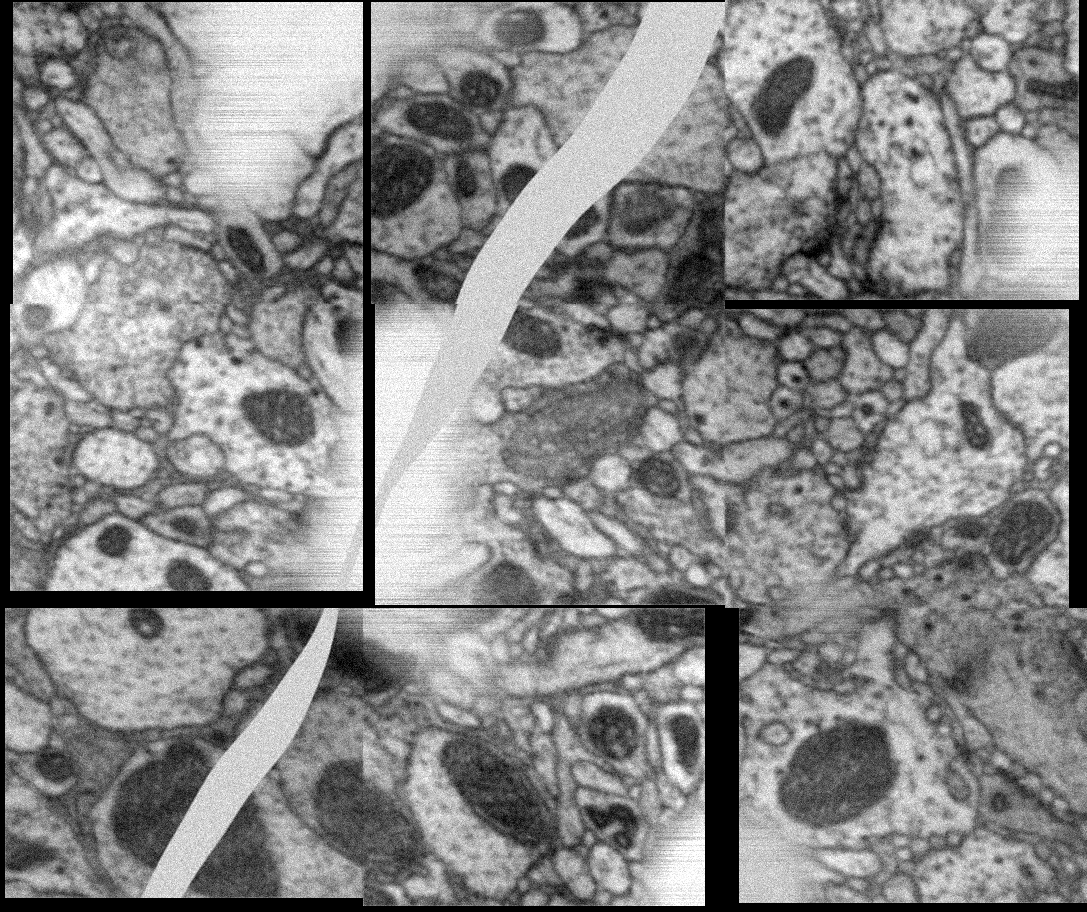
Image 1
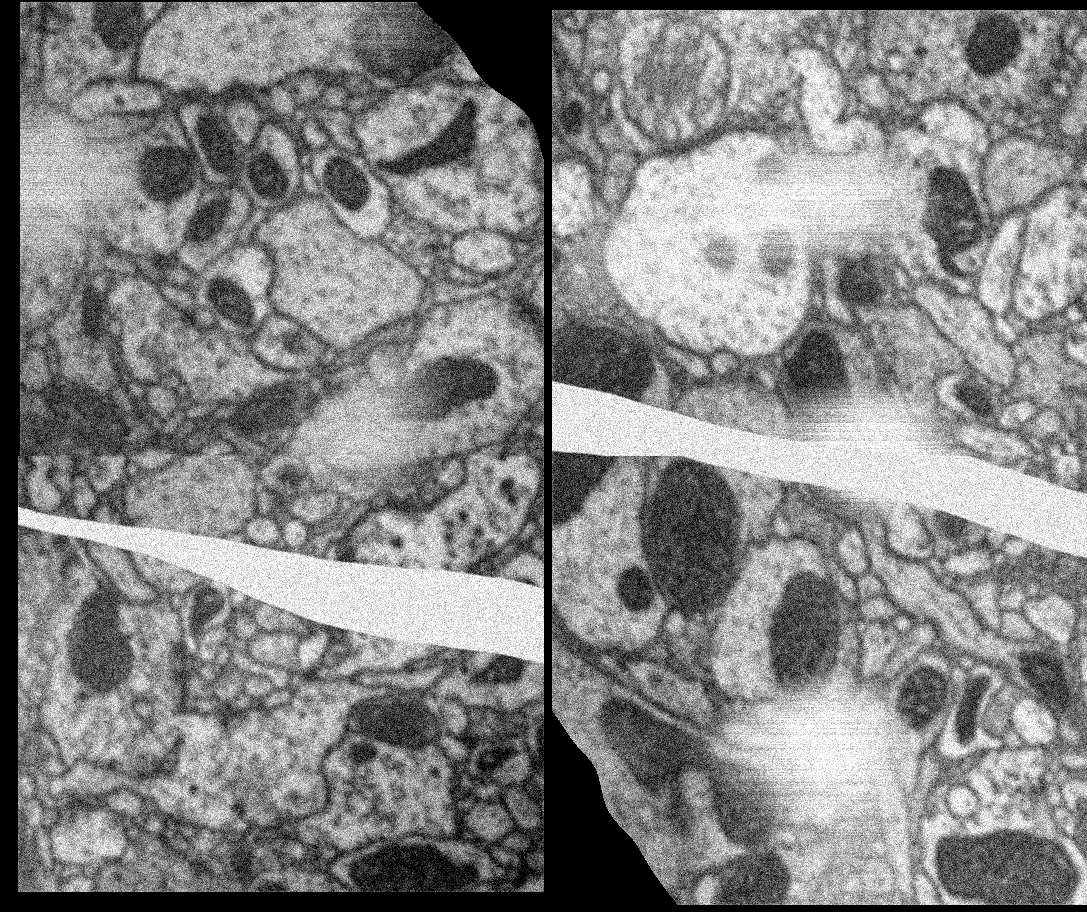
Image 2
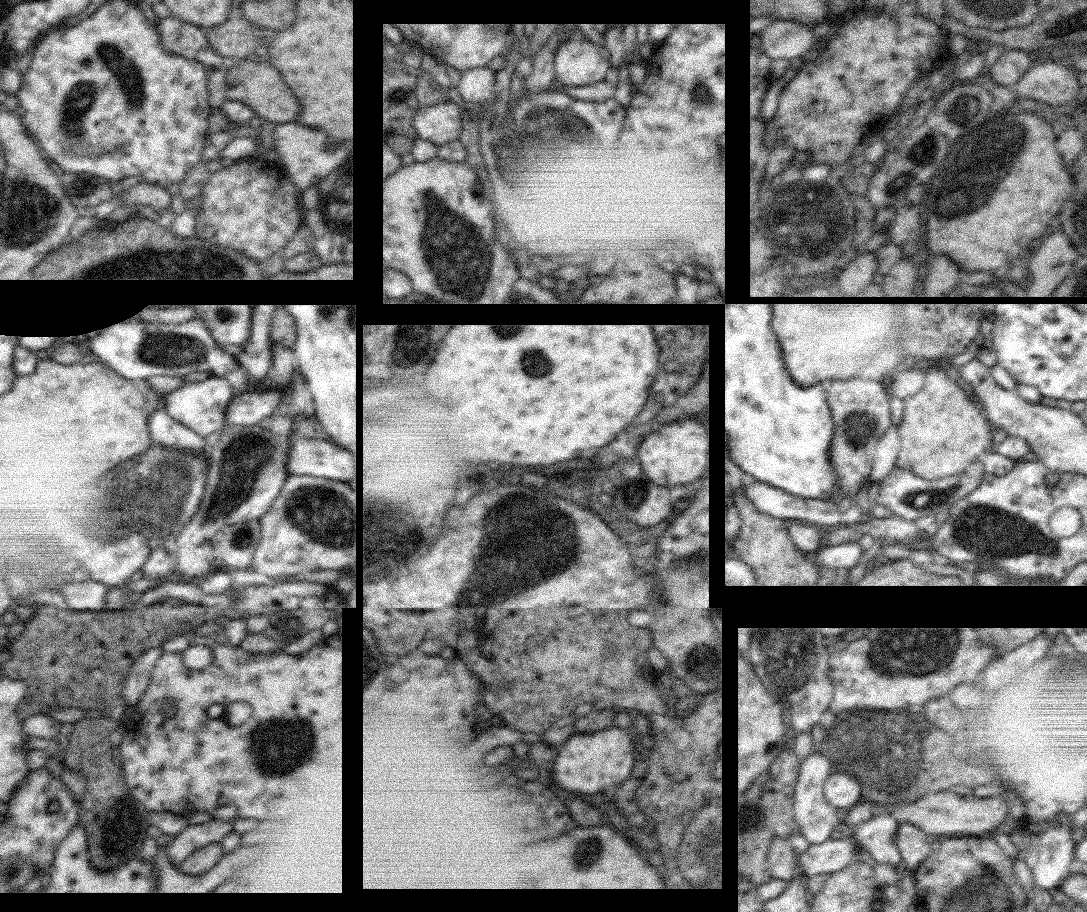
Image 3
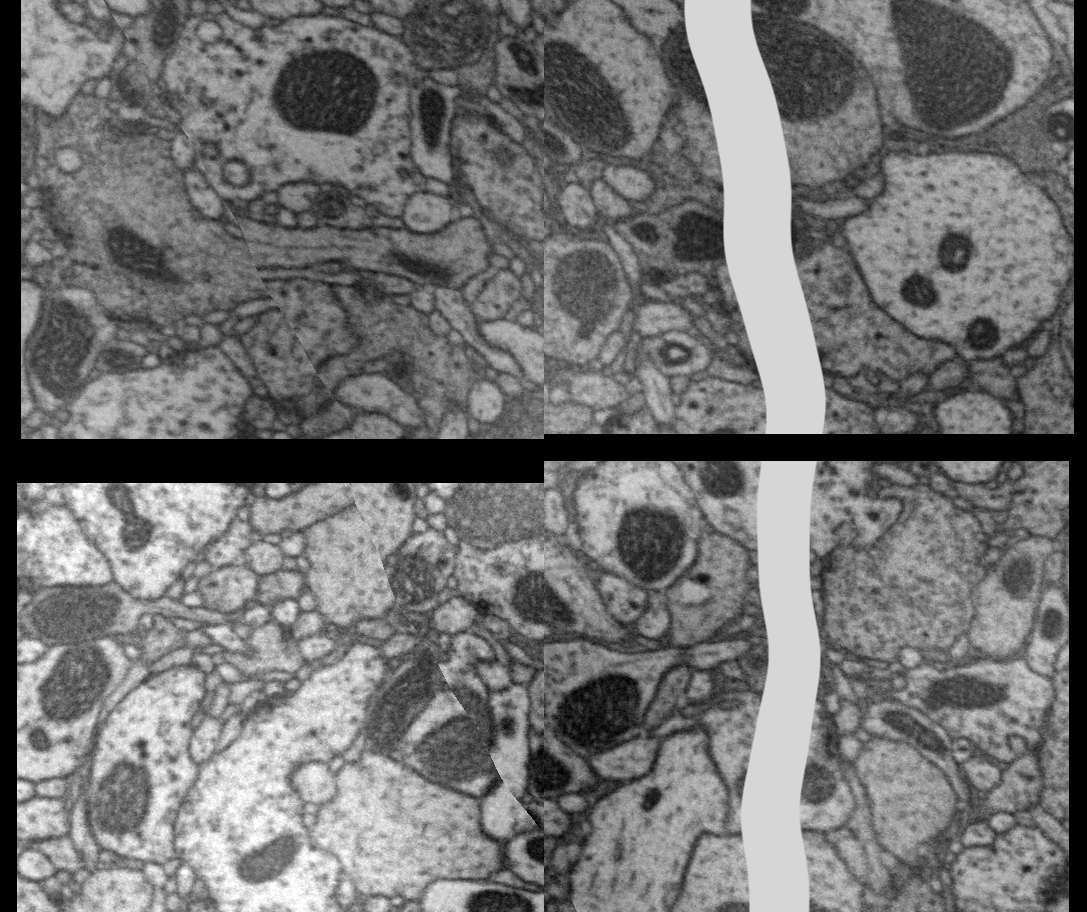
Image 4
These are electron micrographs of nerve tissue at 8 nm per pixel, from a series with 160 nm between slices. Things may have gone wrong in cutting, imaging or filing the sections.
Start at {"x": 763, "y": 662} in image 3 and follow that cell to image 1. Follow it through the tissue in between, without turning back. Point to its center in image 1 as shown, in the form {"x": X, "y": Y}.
{"x": 671, "y": 342}

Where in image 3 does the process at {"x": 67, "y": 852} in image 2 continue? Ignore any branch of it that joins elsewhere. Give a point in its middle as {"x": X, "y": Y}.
{"x": 297, "y": 751}

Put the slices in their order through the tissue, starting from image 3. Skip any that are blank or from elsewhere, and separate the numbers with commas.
3, 4, 1, 2

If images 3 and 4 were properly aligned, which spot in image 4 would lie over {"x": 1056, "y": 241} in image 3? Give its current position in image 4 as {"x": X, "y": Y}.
{"x": 662, "y": 27}

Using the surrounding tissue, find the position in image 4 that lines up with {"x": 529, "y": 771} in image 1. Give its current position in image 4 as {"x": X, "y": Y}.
{"x": 551, "y": 119}

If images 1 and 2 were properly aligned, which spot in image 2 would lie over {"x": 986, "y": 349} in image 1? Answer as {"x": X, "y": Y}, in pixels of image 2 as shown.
{"x": 371, "y": 716}

